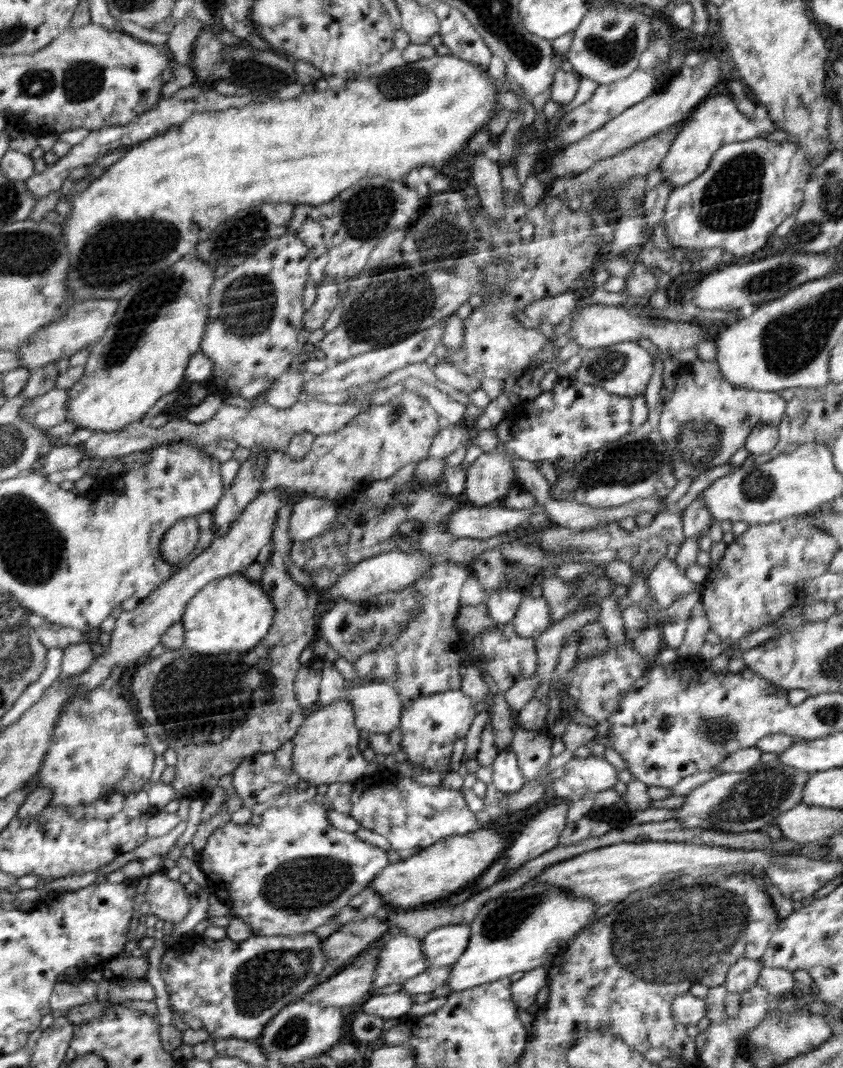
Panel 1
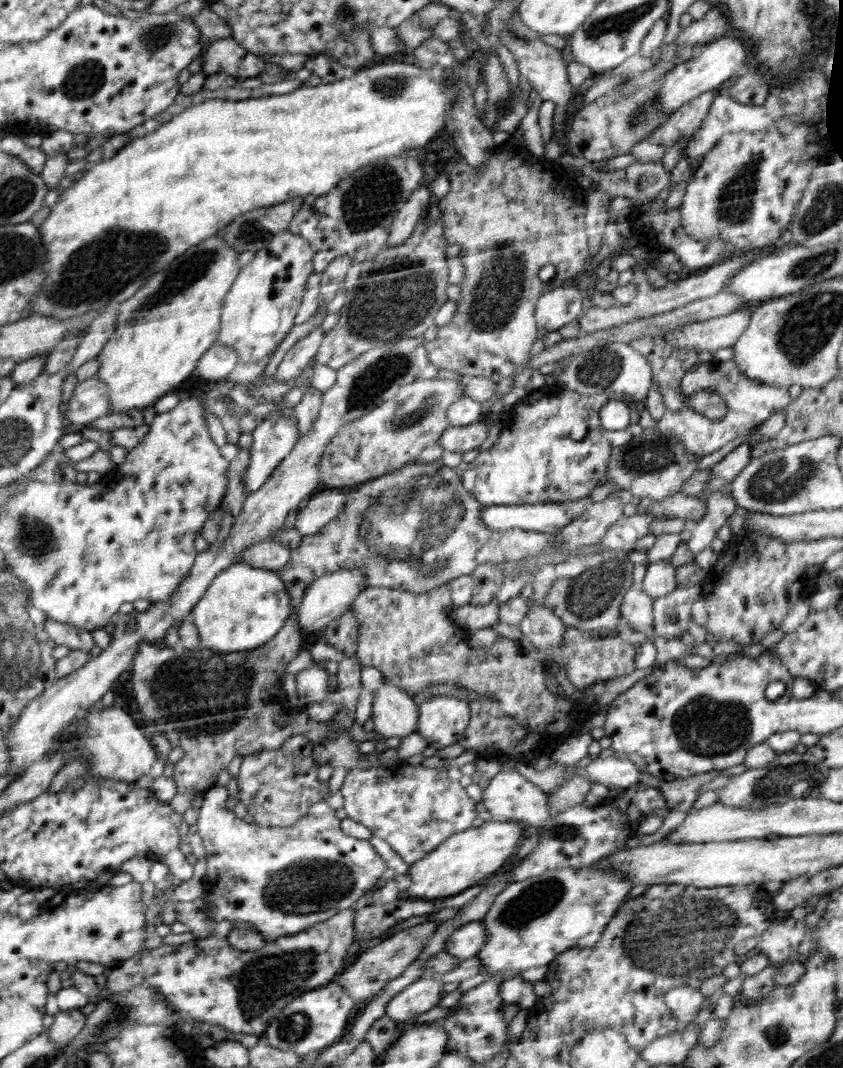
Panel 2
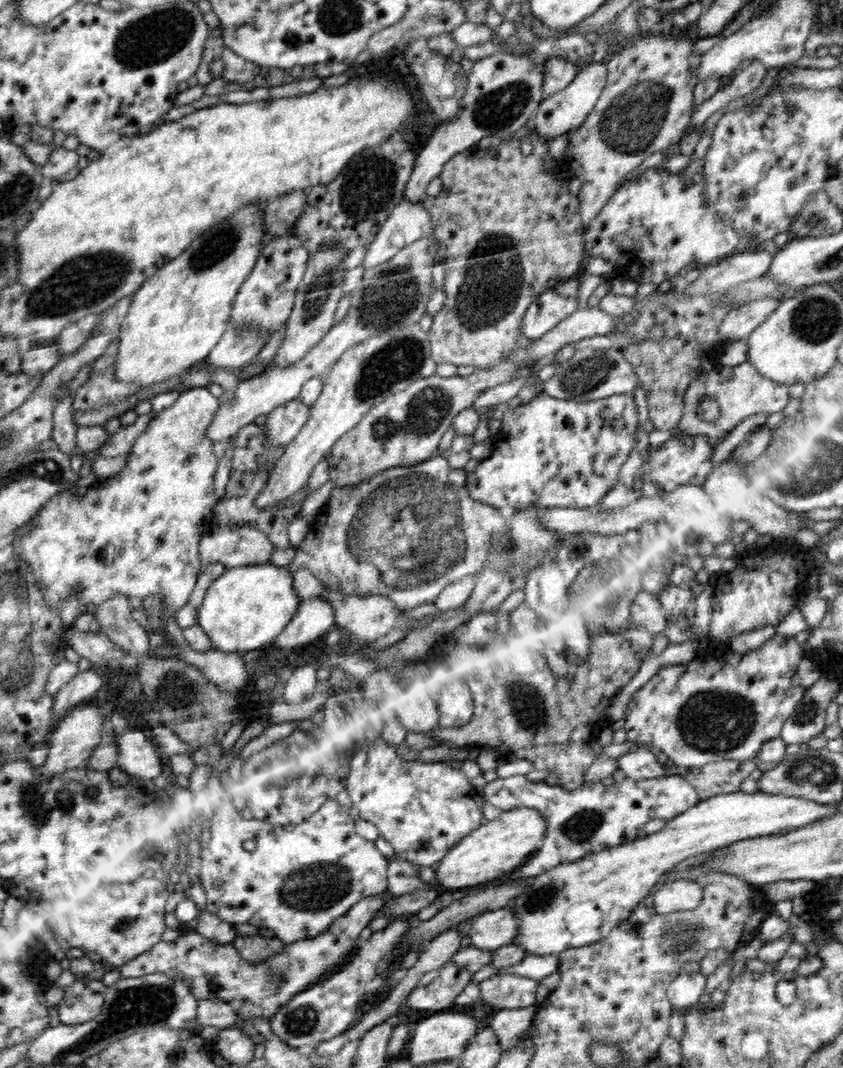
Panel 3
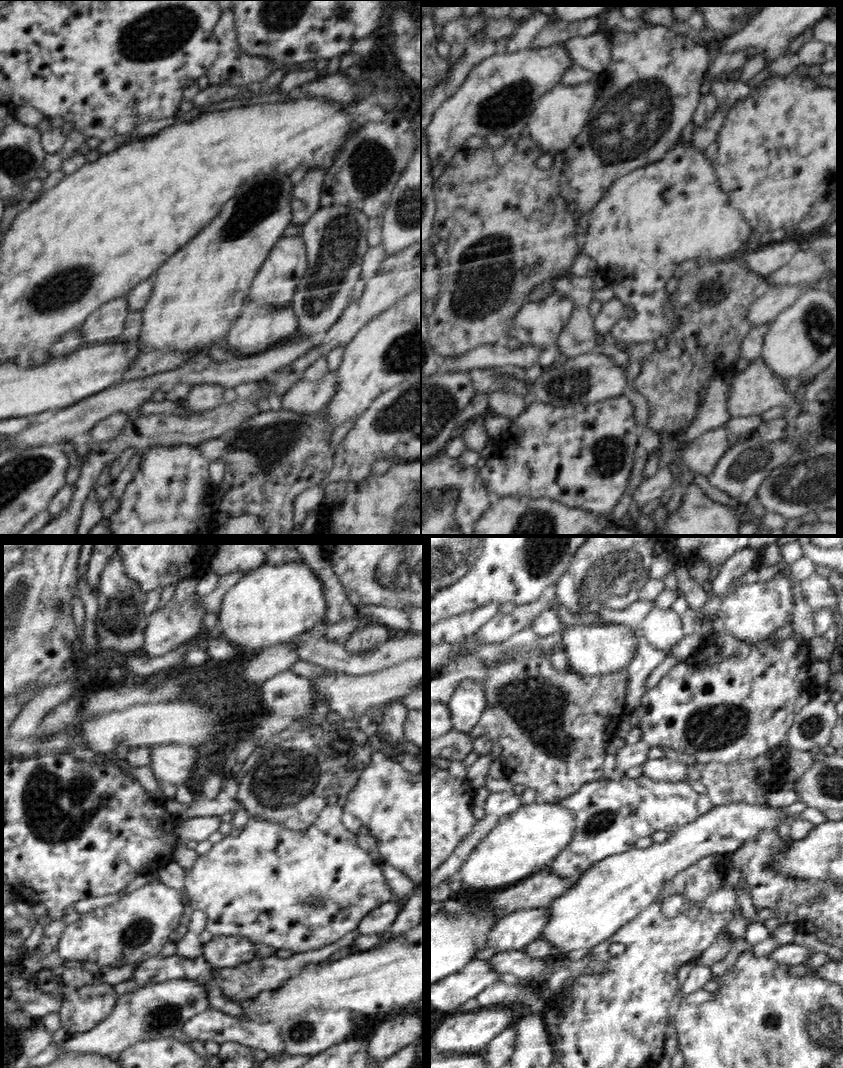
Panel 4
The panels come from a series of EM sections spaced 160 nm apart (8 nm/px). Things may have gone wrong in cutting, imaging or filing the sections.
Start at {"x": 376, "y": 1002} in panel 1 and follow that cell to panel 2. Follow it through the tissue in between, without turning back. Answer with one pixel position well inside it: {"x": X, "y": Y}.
{"x": 424, "y": 995}

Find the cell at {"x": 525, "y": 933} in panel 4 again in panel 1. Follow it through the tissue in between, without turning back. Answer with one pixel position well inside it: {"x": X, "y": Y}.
{"x": 442, "y": 947}

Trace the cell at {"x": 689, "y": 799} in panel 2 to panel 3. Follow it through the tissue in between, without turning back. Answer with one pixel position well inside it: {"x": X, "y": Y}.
{"x": 724, "y": 777}

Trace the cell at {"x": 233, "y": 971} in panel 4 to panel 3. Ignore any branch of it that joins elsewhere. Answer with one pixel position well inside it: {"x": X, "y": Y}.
{"x": 255, "y": 949}

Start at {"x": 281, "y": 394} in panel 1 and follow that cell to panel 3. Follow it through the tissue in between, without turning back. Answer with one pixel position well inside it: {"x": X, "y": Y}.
{"x": 313, "y": 316}

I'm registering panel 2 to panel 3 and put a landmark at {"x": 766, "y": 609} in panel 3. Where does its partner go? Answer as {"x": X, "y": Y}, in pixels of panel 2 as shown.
{"x": 760, "y": 613}

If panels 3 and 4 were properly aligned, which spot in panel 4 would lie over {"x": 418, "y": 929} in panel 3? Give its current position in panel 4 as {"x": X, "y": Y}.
{"x": 416, "y": 943}

